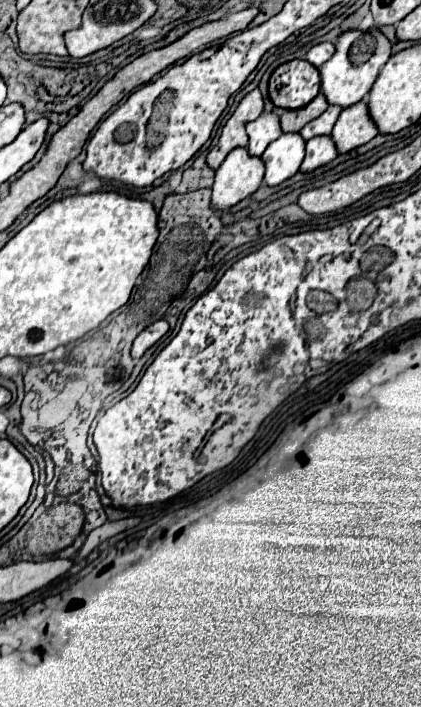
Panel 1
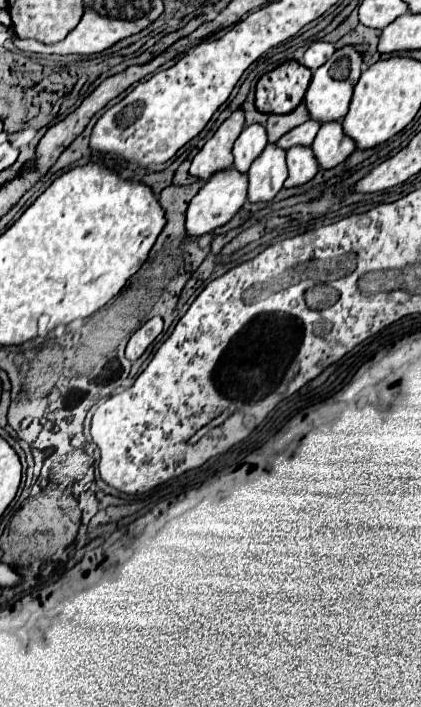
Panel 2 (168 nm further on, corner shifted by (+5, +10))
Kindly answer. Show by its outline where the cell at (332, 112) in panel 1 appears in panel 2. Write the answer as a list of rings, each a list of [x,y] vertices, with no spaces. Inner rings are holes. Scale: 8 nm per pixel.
[[[309,120],[305,124],[293,128],[291,132],[287,132],[283,138],[279,138],[277,146],[283,150],[289,150],[293,146],[311,146],[317,130],[319,130],[319,124],[311,124],[311,120]]]

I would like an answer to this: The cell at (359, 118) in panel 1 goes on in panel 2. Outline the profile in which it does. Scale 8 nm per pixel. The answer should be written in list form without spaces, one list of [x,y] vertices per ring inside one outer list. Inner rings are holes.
[[[339,122],[339,124],[325,124],[323,128],[319,128],[315,142],[311,144],[311,150],[319,168],[331,170],[355,150],[355,144],[353,140],[343,136],[343,128]]]

